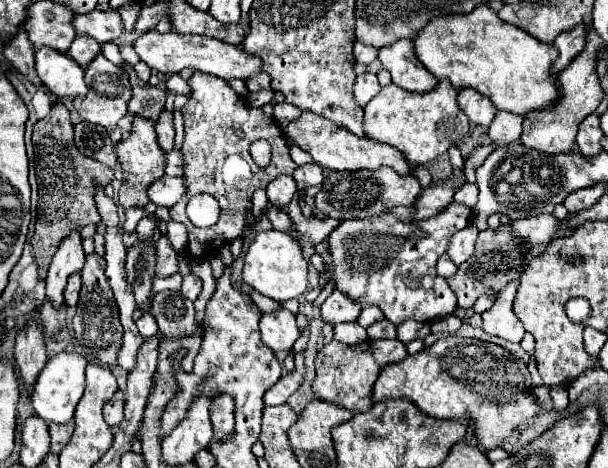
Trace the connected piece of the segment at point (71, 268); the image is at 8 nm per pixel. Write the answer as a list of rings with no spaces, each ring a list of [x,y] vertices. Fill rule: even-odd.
[[[80,233],[66,237],[60,249],[56,251],[46,275],[46,297],[56,309],[64,305],[64,289],[66,289],[68,277],[80,271],[84,267],[84,261],[86,261],[86,255],[82,249]]]

